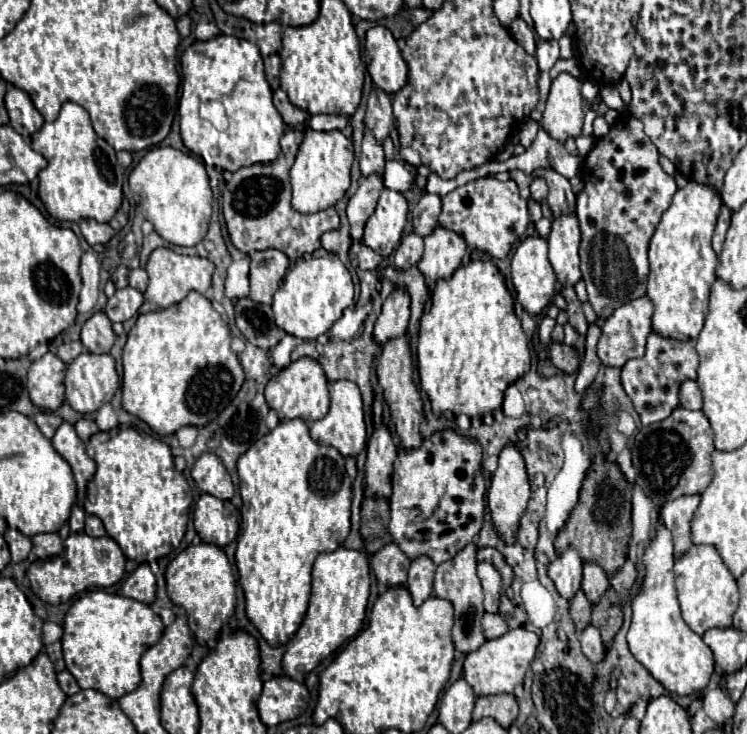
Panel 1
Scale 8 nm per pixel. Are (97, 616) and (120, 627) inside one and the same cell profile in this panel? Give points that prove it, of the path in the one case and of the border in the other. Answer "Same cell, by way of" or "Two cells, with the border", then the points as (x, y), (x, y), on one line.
Same cell, by way of (107, 631)

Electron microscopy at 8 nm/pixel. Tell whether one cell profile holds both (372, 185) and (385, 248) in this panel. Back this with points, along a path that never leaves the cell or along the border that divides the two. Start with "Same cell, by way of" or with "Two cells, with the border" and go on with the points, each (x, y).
Two cells, with the border (361, 241), (366, 221), (376, 210), (378, 199), (385, 186)

